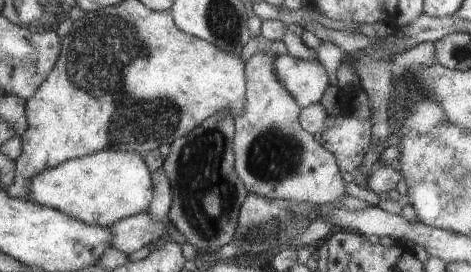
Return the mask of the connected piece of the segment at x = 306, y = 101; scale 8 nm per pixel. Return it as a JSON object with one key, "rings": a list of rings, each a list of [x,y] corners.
{"rings":[[[288,53],[275,58],[275,74],[302,110],[321,102],[332,79],[318,60],[301,60]]]}

